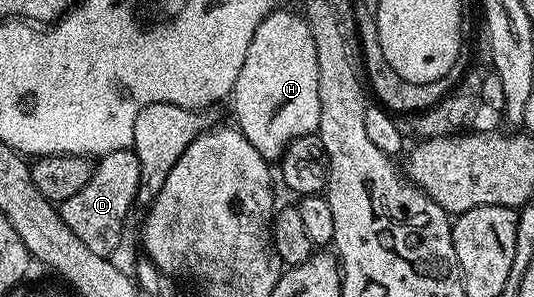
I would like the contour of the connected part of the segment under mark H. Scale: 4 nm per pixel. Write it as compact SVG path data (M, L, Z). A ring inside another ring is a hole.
M249 41L245 65L237 73L233 100L239 118L237 130L266 161L279 161L297 137L319 130L321 97L317 93L317 49L312 51L269 51L269 45Z

